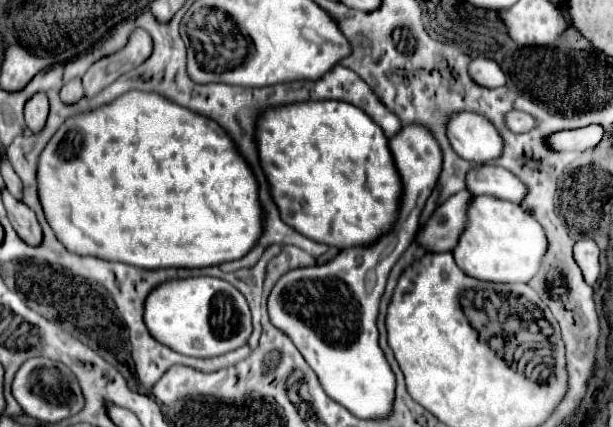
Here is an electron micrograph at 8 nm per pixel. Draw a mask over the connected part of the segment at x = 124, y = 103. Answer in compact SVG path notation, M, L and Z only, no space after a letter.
M128 92L116 98L112 104L102 106L94 112L86 112L82 116L68 118L62 128L52 136L44 152L40 154L38 162L38 188L40 188L40 202L46 212L48 224L56 232L58 240L74 254L92 254L104 260L118 260L138 268L206 268L206 266L220 266L224 262L244 258L262 238L260 232L264 230L264 206L258 196L258 180L244 164L240 152L236 152L236 144L232 138L206 116L200 116L188 108L182 108L164 96L148 94L148 92Z

